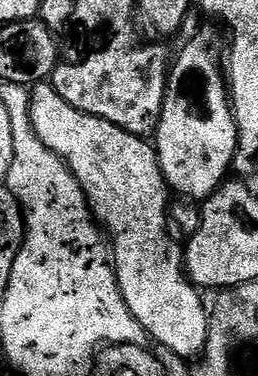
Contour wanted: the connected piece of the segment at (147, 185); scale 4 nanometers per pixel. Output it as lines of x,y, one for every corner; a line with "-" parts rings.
39,83
30,89
30,122
44,145
74,172
90,201
90,212
108,234
112,242
114,274
124,295
124,303
128,303
128,311
132,311
149,336
151,333
159,341
157,344
161,348
187,359
197,358
206,348
210,317
207,306
206,309
202,306
203,294
186,276
183,246
175,240
168,228
168,190
153,144
116,127
116,123
108,123
72,107
60,99
50,83

